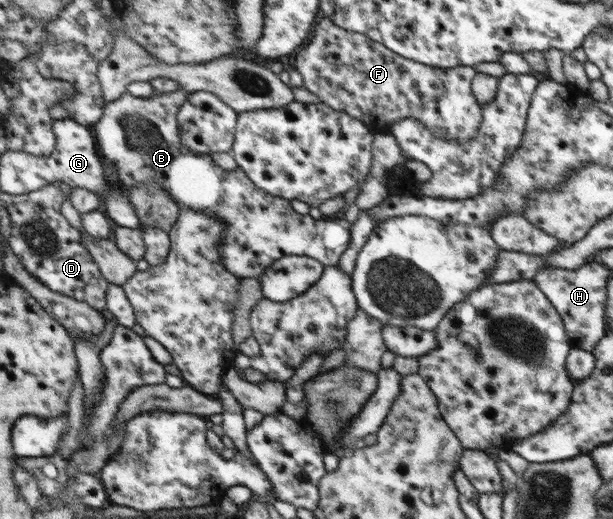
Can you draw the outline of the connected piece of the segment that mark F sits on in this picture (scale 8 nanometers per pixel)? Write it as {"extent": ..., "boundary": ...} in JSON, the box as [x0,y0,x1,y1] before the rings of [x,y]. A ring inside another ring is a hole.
{"extent":[294,17,483,145],"boundary":[[[326,17],[316,24],[314,36],[310,40],[307,39],[302,44],[301,51],[294,55],[294,68],[302,75],[304,88],[308,92],[318,96],[318,100],[330,108],[362,121],[373,132],[390,132],[394,122],[406,118],[422,122],[425,129],[435,138],[458,145],[472,141],[479,132],[483,112],[471,90],[472,81],[477,73],[473,67],[457,66],[442,69],[414,62],[392,52],[384,44],[373,41],[362,33],[336,26]]]}

